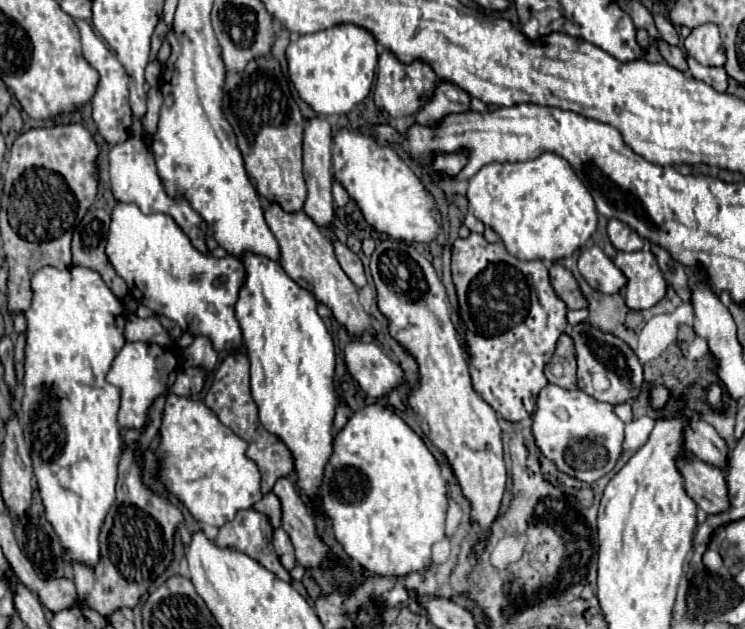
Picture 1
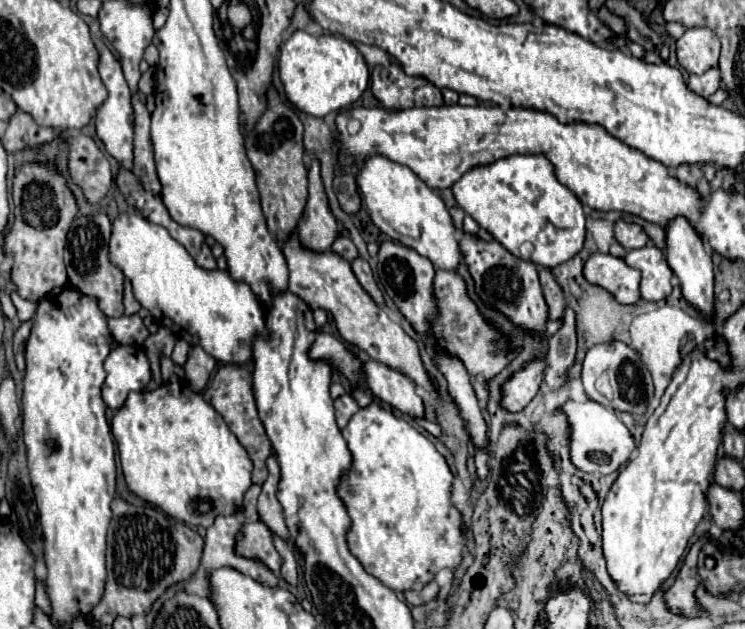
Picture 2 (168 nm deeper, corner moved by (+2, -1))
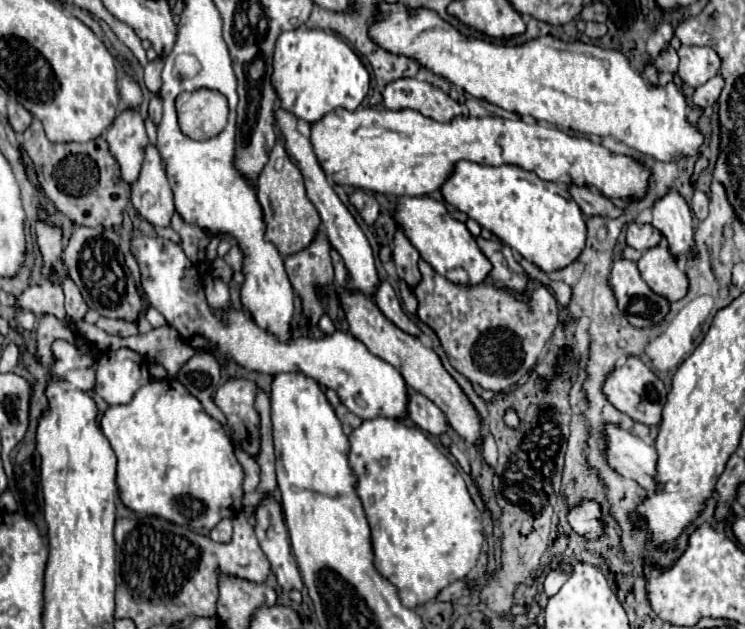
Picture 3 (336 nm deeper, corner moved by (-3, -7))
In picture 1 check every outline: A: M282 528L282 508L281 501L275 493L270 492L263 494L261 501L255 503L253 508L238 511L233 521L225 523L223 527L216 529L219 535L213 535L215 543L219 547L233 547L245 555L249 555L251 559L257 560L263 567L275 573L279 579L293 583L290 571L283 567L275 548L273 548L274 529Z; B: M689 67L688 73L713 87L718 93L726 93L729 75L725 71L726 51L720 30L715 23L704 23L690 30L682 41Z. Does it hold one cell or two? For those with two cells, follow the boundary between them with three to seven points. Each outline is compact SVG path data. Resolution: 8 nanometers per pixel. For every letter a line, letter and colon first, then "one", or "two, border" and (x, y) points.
A: two, border (253, 508), (266, 514), (274, 528)
B: two, border (686, 56), (691, 55), (698, 62), (706, 65), (723, 67)

